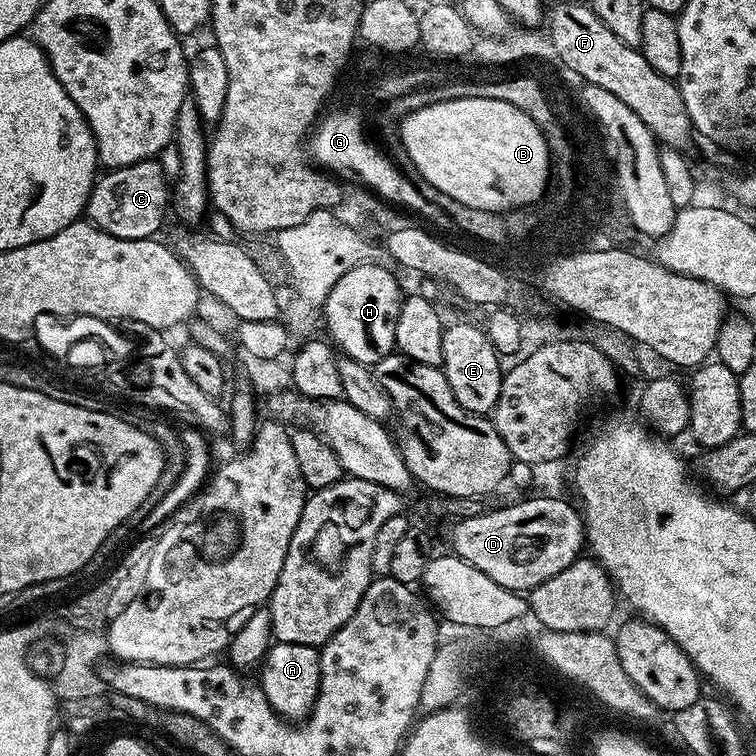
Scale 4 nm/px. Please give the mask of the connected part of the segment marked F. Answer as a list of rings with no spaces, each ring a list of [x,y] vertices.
[[[587,3],[556,4],[549,16],[547,13],[546,24],[547,20],[546,35],[570,70],[574,70],[583,81],[602,86],[602,90],[610,90],[614,98],[622,98],[622,102],[642,118],[661,145],[687,149],[694,129],[675,79],[658,74],[658,70],[646,62],[639,47],[622,42],[622,38],[606,27]]]

